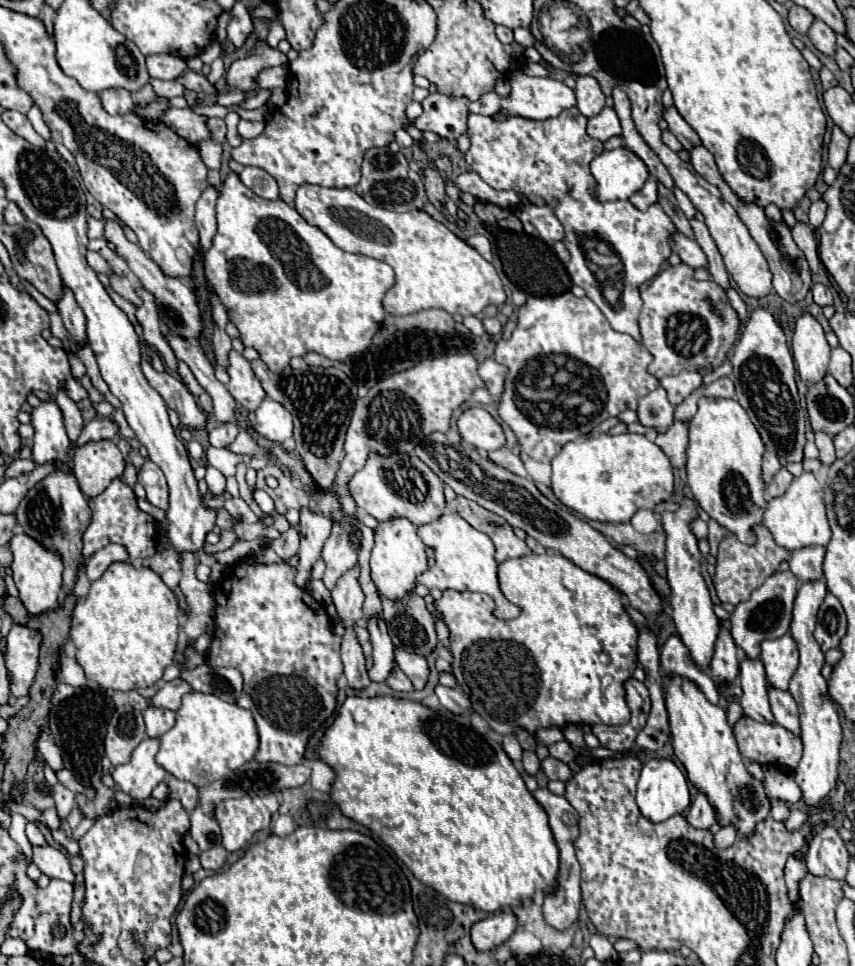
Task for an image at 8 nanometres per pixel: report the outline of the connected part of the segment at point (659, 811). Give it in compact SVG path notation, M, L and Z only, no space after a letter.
M651 759L643 765L639 783L637 783L637 805L641 809L641 813L653 821L665 821L677 813L683 813L691 803L691 795L689 795L689 783L685 779L685 775L681 773L681 769L669 761L669 759Z

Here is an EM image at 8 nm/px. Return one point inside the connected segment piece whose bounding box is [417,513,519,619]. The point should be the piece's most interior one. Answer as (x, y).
(465, 562)

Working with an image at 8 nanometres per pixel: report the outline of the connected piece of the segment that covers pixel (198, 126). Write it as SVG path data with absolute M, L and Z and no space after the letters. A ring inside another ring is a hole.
M169 109L163 123L169 125L177 135L187 139L191 145L211 139L211 129L207 125L209 117L195 113L193 109Z

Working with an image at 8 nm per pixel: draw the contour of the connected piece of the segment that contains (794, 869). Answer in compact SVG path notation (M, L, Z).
M789 859L787 865L785 865L785 881L787 881L787 887L789 887L789 897L795 901L799 897L797 893L797 885L799 881L805 877L807 873L807 867L805 867L805 861L803 859Z

